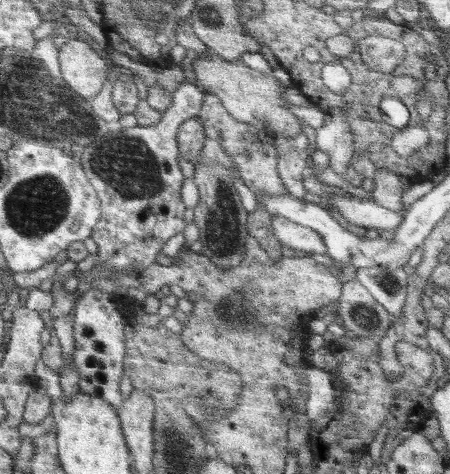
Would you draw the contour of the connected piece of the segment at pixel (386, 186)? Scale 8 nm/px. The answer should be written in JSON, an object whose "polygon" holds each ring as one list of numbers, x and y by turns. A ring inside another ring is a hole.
{"polygon":[[383,167,375,170,375,189,370,193,372,201,386,209,399,212,403,209,402,198,405,191,399,175]]}

